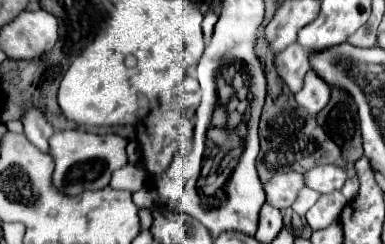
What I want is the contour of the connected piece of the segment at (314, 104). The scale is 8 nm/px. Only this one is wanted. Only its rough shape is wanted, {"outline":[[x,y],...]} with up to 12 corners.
{"outline":[[310,70],[294,96],[310,114],[328,104],[330,84]]}

